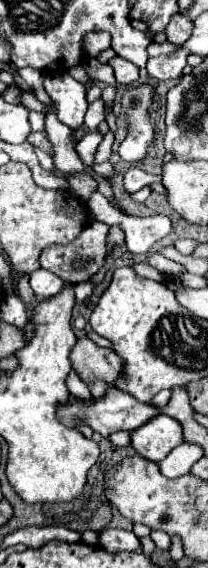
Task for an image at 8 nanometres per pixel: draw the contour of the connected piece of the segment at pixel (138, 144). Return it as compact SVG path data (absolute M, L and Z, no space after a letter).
M133 85L121 93L121 109L127 119L127 137L119 145L121 159L129 159L137 163L145 159L147 149L153 143L153 125L149 119L149 111L153 105L153 87L147 85Z

